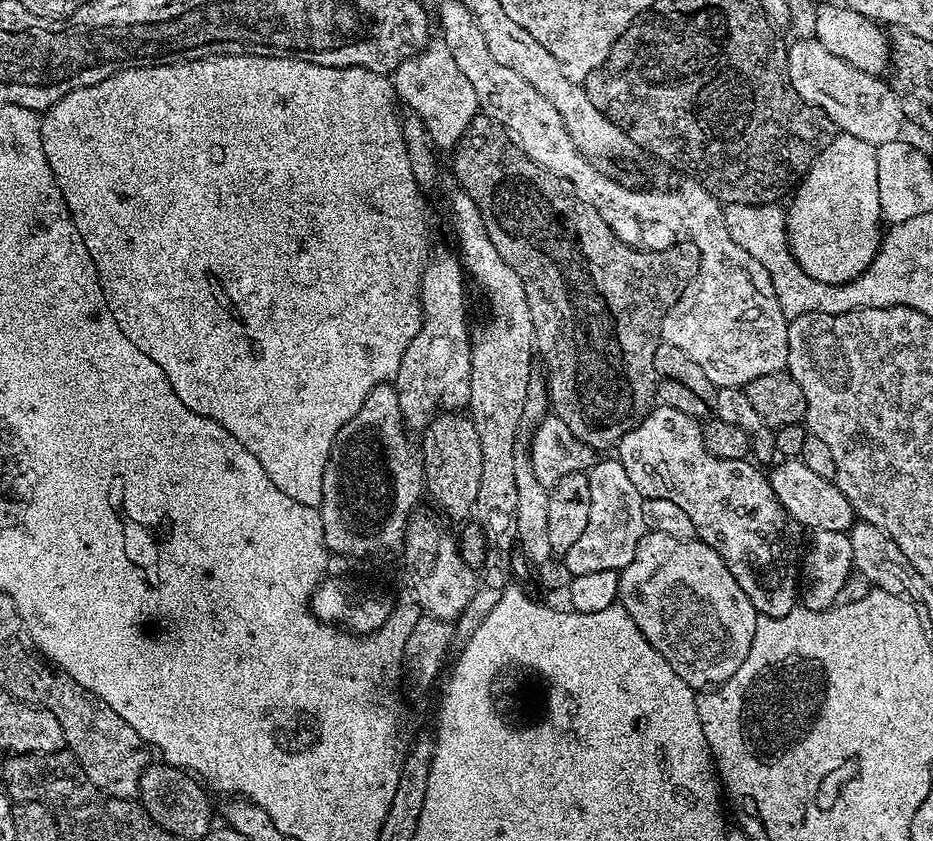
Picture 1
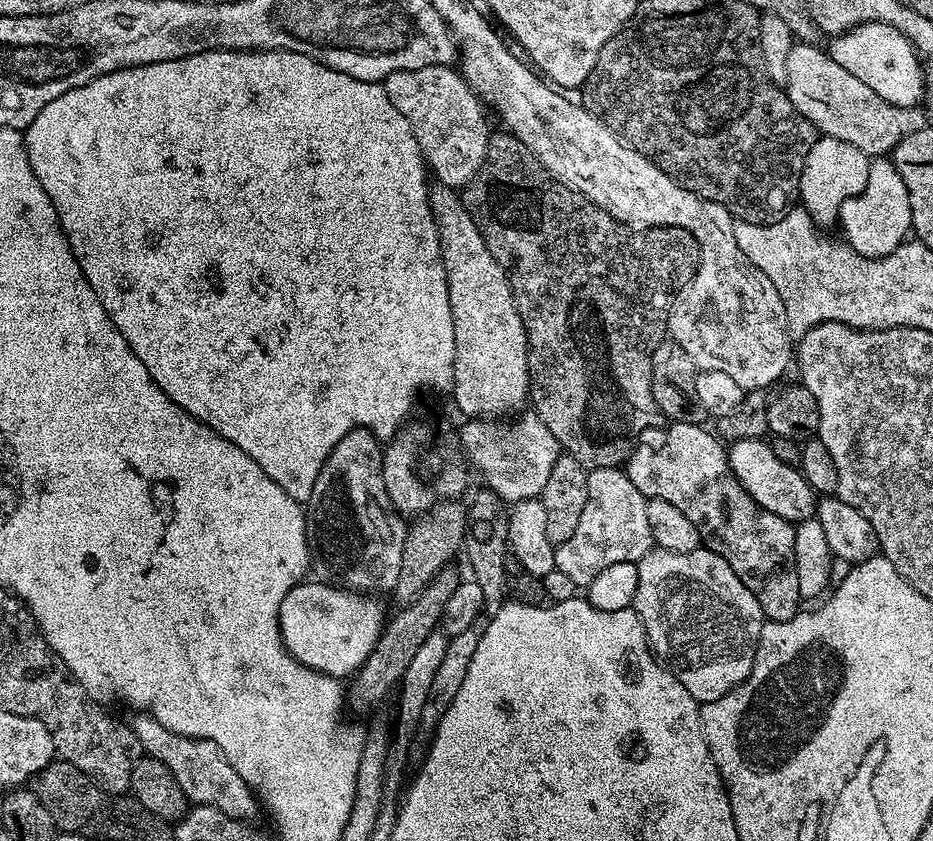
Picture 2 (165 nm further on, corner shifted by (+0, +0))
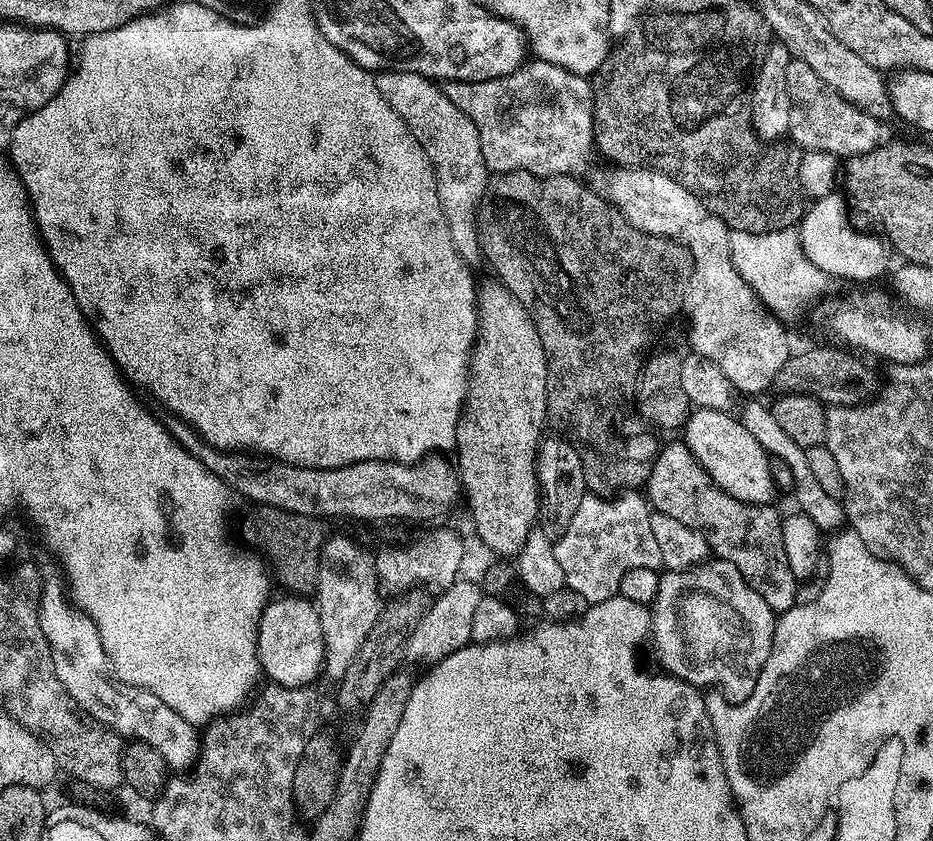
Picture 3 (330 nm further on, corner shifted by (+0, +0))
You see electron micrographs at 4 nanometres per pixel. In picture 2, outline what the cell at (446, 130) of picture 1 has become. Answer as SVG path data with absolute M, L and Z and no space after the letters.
M422 66L422 70L398 70L382 81L398 114L410 122L414 138L422 150L427 167L437 181L463 190L482 166L488 149L490 127L484 117L485 105L455 67Z

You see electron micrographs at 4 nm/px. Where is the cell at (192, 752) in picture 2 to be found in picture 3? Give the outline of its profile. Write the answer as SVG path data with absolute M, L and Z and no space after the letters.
M49 560L38 564L42 573L40 625L50 646L50 658L54 658L54 674L58 682L62 682L66 694L74 698L84 715L104 725L109 732L124 737L125 741L154 746L173 773L187 773L200 759L202 736L197 725L186 722L182 714L170 710L158 694L122 682L112 673L112 663L102 646L98 626L94 626L90 617L73 604L66 591L65 579Z

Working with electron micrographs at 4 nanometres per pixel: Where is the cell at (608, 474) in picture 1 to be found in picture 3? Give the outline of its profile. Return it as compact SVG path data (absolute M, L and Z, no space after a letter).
M624 490L611 498L585 494L574 518L570 518L570 526L555 541L566 587L582 594L588 605L602 606L619 593L622 578L630 570L659 569L662 554L658 554L658 542L650 530L651 517L650 505L639 491Z

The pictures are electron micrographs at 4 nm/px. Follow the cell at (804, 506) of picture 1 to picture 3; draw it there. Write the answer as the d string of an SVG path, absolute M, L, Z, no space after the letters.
M698 408L688 417L682 429L683 443L698 458L710 478L734 498L747 504L772 504L778 489L771 477L769 455L764 447L746 430L746 426L731 411L719 412Z

